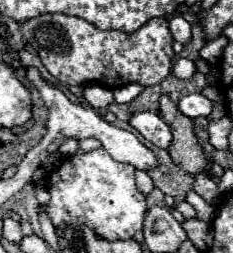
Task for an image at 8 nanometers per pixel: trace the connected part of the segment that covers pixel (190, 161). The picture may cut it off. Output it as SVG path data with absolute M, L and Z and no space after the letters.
M167 95L161 97L159 105L161 105L159 115L163 117L163 121L169 125L173 133L173 143L169 147L171 159L189 175L197 175L197 173L207 175L205 169L209 165L209 159L205 157L203 147L199 145L193 133L193 119L183 115Z

